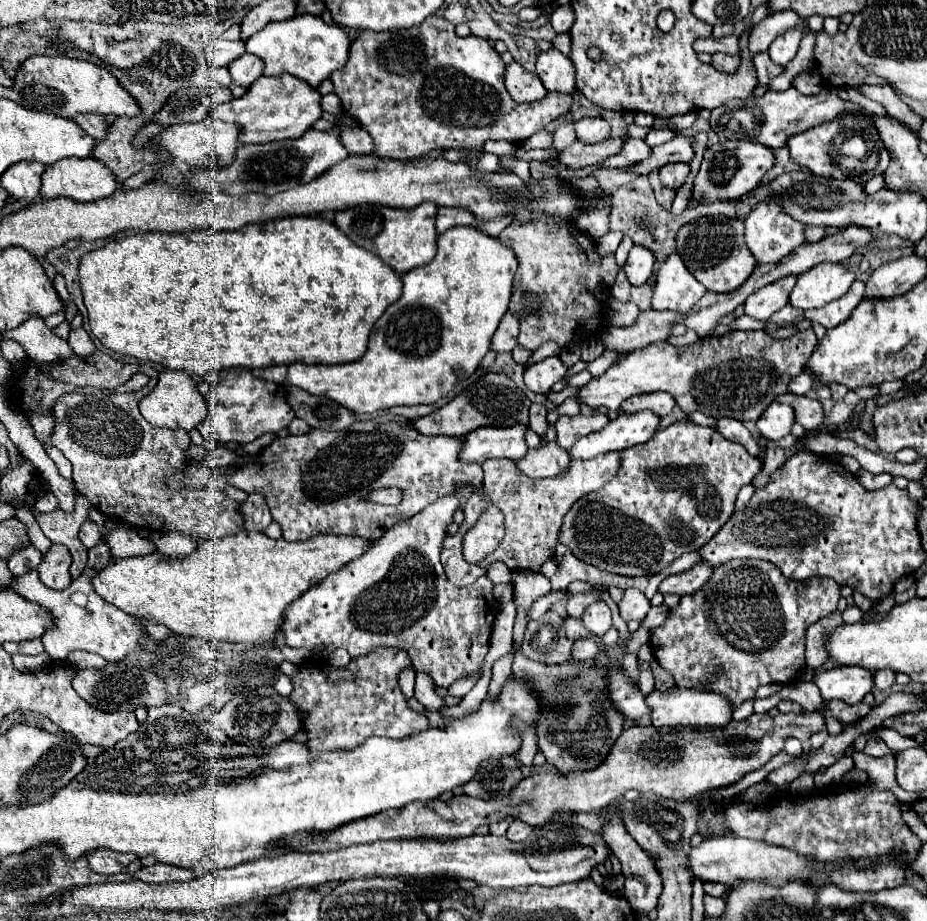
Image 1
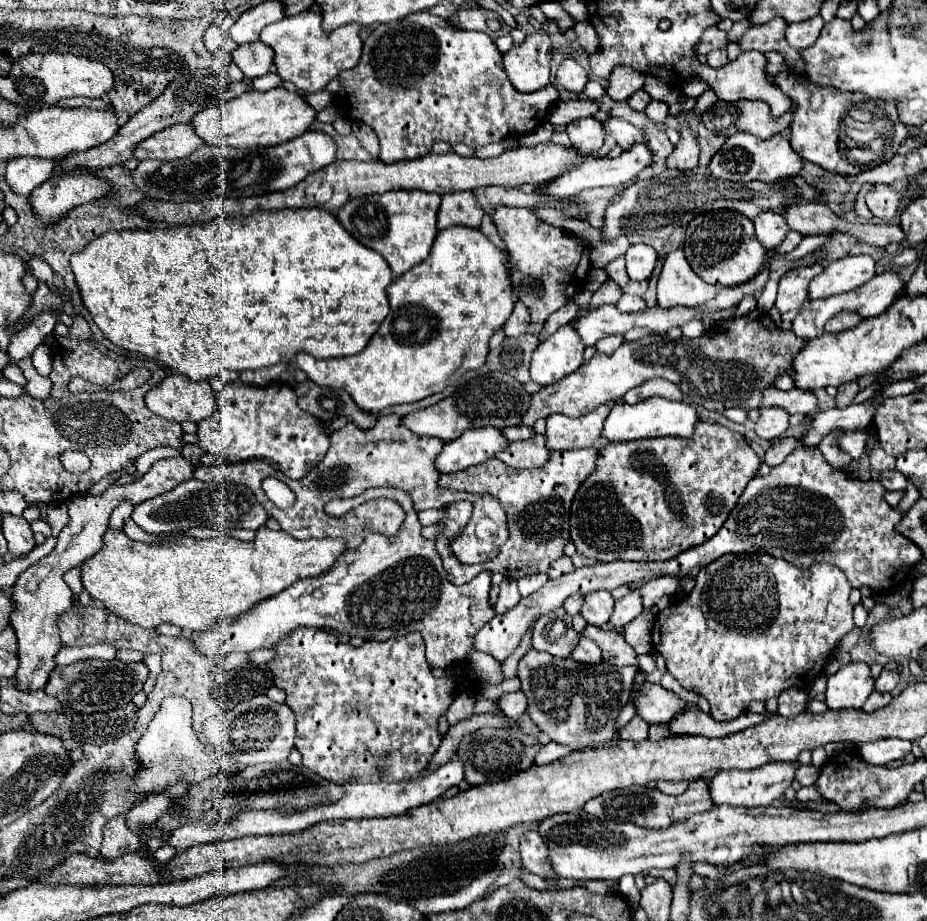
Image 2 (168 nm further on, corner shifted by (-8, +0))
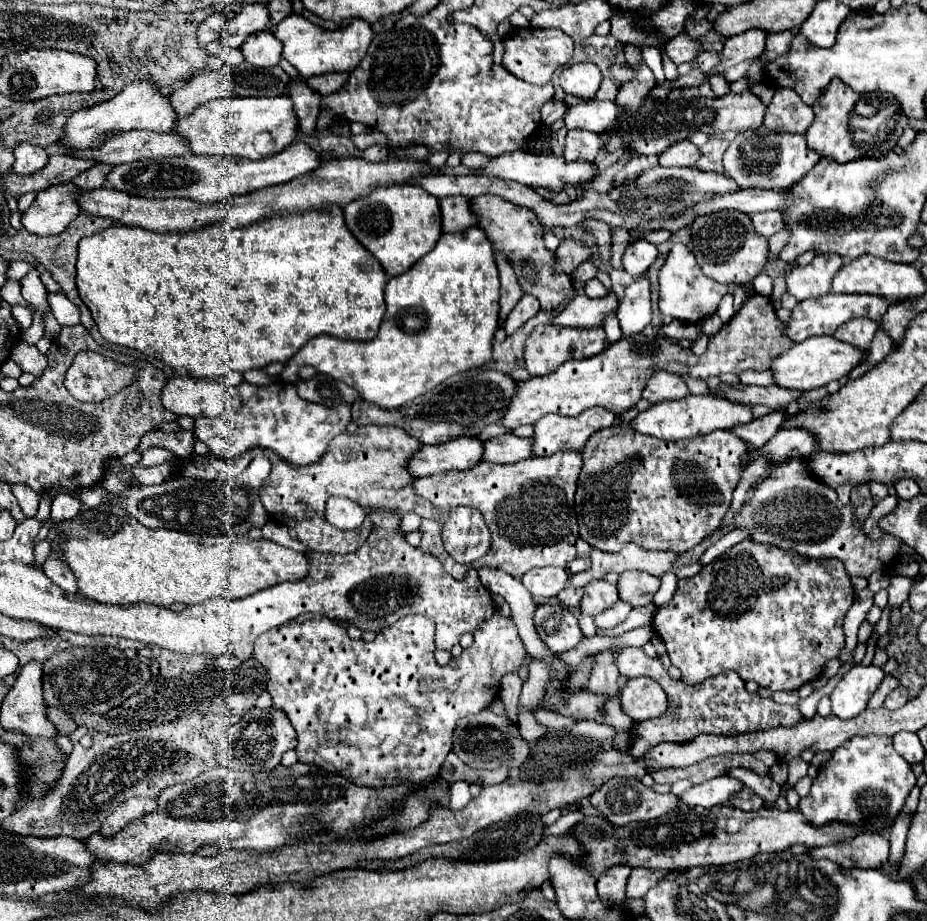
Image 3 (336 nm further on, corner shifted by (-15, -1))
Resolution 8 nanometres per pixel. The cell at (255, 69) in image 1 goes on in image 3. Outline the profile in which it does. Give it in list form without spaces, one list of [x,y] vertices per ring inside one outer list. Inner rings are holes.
[[[270,30],[252,34],[242,46],[244,60],[248,64],[252,64],[252,66],[258,66],[258,68],[278,66],[280,52],[282,52],[282,46],[280,46],[280,42],[274,38],[274,34]]]

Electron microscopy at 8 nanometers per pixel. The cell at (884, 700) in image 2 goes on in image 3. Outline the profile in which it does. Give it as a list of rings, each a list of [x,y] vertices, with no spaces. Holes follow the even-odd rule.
[[[898,686],[896,690],[892,690],[892,692],[886,696],[886,700],[884,700],[884,708],[888,708],[888,710],[898,710],[898,708],[904,706],[906,702],[908,702],[906,688]]]

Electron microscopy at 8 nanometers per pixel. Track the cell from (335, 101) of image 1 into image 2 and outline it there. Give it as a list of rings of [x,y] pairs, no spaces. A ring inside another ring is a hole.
[[[303,11],[293,17],[285,17],[277,23],[267,25],[261,31],[261,41],[275,51],[277,73],[283,81],[295,83],[303,91],[323,91],[327,83],[337,77],[343,69],[357,65],[361,57],[361,27],[343,25],[327,35],[321,27],[321,15],[313,11]]]

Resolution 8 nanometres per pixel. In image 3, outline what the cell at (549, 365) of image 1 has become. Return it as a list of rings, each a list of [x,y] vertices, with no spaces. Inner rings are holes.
[[[538,326],[532,330],[530,338],[526,340],[524,360],[526,368],[532,376],[544,376],[552,374],[552,370],[558,370],[568,360],[584,360],[590,356],[596,356],[604,350],[606,336],[604,330],[586,330],[586,328],[568,328],[568,326]]]

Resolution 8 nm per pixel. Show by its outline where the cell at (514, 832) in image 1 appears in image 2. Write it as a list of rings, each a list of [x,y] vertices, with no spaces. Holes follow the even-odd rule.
[[[529,831],[521,839],[521,857],[523,857],[523,867],[527,871],[531,871],[531,873],[535,873],[547,881],[559,881],[557,873],[547,863],[549,847],[537,831]]]

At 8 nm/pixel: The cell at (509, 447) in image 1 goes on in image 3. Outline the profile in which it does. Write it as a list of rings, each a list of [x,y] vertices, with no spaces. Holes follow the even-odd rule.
[[[456,438],[440,446],[422,446],[422,450],[410,460],[408,470],[416,478],[450,470],[470,470],[482,460],[482,454],[484,442],[480,438]]]

